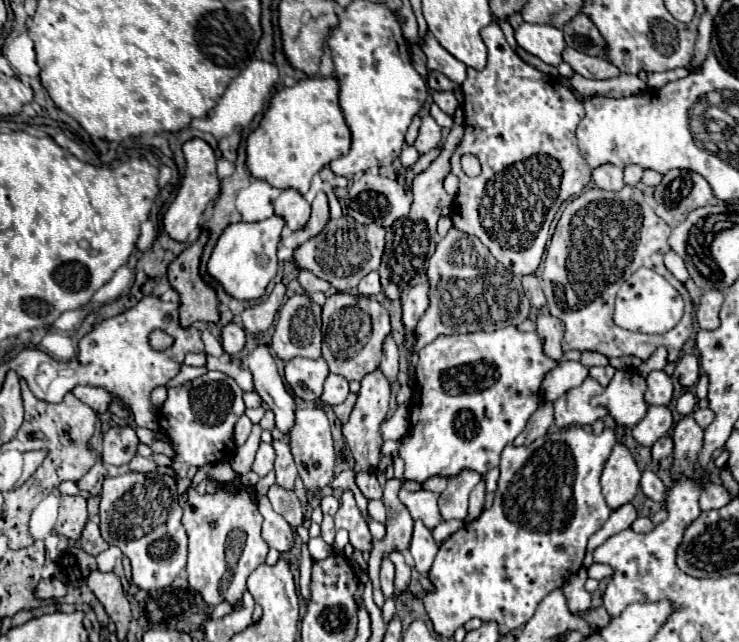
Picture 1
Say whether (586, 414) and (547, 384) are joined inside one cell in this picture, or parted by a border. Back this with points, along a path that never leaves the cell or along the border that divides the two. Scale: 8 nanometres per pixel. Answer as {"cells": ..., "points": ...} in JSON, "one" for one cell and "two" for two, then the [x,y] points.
{"cells":"two","points":[[553,402],[558,397],[564,395],[566,391],[582,385],[584,379],[589,376]]}

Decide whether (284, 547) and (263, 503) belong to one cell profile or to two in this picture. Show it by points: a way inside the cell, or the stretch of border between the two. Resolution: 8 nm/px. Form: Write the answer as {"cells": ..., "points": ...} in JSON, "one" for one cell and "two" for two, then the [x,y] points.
{"cells":"one","points":[[280,524]]}

